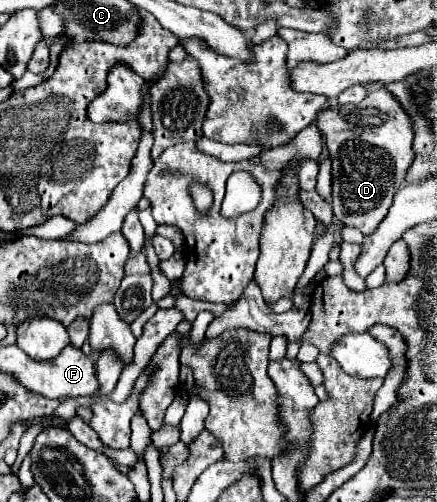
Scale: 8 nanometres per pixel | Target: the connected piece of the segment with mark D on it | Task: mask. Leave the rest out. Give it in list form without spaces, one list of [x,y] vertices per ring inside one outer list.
[[[385,87],[371,91],[359,105],[329,107],[319,113],[317,127],[325,135],[329,157],[333,161],[333,213],[349,227],[371,235],[387,215],[395,191],[405,183],[407,169],[415,159],[411,117],[387,93]]]

